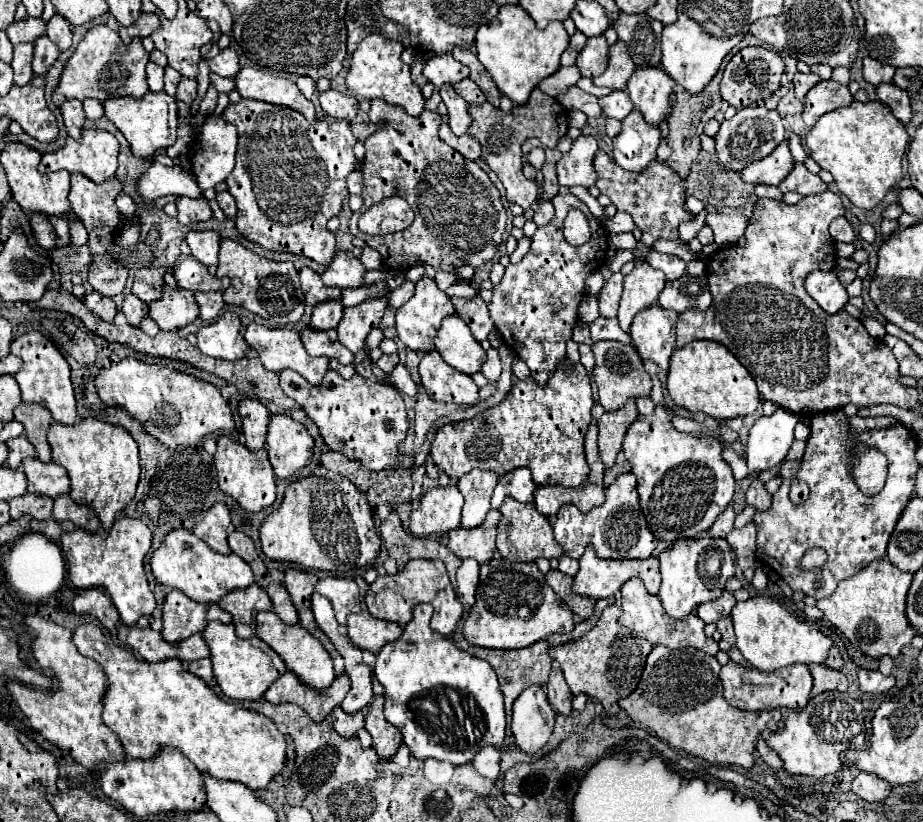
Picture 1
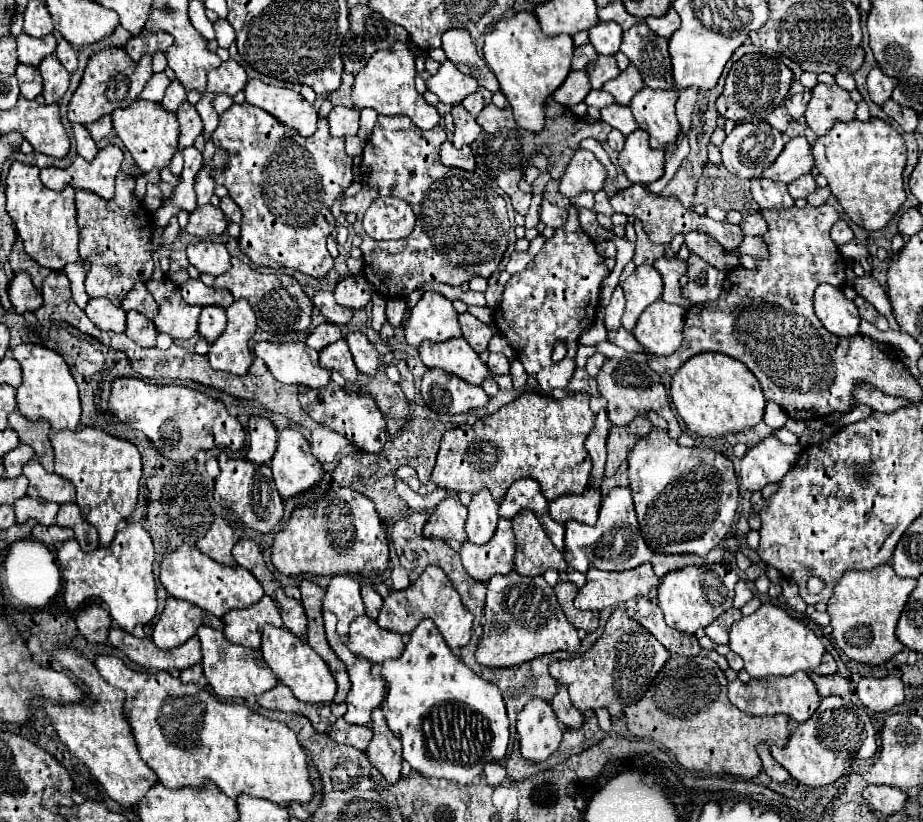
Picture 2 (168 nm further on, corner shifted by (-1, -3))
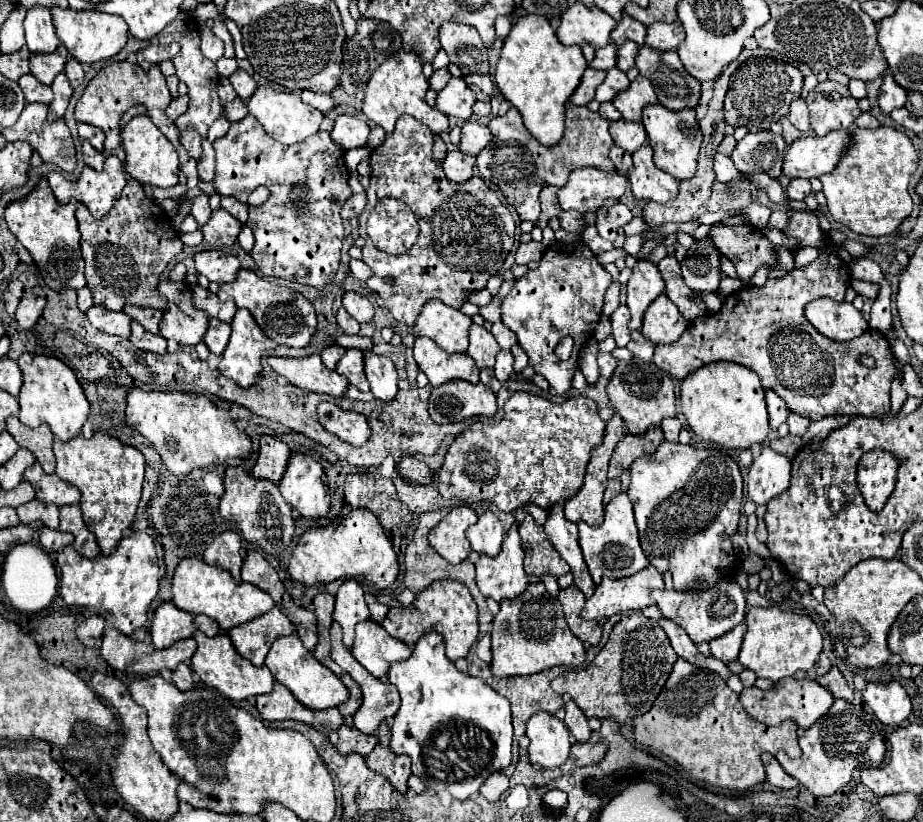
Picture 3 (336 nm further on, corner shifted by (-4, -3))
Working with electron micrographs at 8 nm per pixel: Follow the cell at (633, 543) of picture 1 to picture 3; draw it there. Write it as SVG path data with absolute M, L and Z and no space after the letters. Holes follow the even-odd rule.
M626 493L616 495L606 505L606 519L600 527L590 527L586 523L580 523L578 537L580 537L584 561L590 569L590 575L596 585L602 581L602 577L622 579L622 577L630 577L630 575L642 571L644 567L648 567L648 559L644 557L640 541L638 541L638 529L636 529L636 521L634 521L632 503Z

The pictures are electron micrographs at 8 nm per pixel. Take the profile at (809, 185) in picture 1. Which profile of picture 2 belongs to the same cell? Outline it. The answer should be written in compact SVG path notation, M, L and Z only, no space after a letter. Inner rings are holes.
M811 173L801 175L801 177L795 179L793 183L789 183L789 195L791 195L793 199L797 199L797 197L807 197L807 195L813 193L815 189L817 189L817 183L815 183L815 179L813 179Z

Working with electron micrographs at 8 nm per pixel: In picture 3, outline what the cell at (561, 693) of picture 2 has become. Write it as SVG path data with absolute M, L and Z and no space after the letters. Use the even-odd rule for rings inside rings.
M568 701L568 703L564 705L564 709L566 709L566 719L564 719L564 723L566 723L568 731L570 731L572 735L578 735L576 741L586 743L586 741L590 739L590 733L592 733L590 725L588 725L588 719L586 719L584 713L576 707L576 703L572 703L572 701Z

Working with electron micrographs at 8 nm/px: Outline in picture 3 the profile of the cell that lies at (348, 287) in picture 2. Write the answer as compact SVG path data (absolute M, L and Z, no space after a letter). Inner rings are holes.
M346 291L346 293L344 293L342 305L344 305L344 309L348 311L348 315L354 317L358 323L370 323L372 317L374 317L374 307L372 307L372 303L370 303L364 295L358 295L358 293L354 293L354 291Z

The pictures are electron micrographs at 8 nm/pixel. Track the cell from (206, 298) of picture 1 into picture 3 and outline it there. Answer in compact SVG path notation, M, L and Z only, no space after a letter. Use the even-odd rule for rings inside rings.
M210 319L210 327L208 327L206 335L204 335L204 343L208 345L210 353L222 355L226 345L228 345L228 337L230 337L230 325L220 323L218 319Z

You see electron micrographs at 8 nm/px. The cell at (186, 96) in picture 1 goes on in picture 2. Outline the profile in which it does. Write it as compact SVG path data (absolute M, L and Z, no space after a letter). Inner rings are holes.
M183 101L179 105L177 119L179 119L179 125L181 125L181 135L179 135L179 147L177 147L177 151L183 151L185 147L193 145L195 137L203 129L203 123L201 123L201 117L199 117L195 105L191 105L189 101Z

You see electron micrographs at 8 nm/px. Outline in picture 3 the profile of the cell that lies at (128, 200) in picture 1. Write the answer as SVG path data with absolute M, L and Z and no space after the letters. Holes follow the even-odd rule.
M120 61L120 63L110 63L108 67L104 67L102 71L96 73L96 77L88 83L84 95L78 99L76 103L76 109L74 109L74 117L82 123L88 123L88 125L94 125L98 129L104 131L106 135L106 141L104 141L104 149L106 153L114 151L120 147L120 119L122 115L134 107L134 105L144 105L146 107L146 113L148 117L152 119L152 123L166 135L166 139L176 147L178 151L178 157L180 157L180 163L188 163L188 153L184 151L182 143L180 143L180 131L178 127L166 117L166 107L170 105L172 101L172 95L166 87L166 81L164 81L164 75L160 71L160 67L152 67L148 73L142 71L138 65L132 65L128 61Z

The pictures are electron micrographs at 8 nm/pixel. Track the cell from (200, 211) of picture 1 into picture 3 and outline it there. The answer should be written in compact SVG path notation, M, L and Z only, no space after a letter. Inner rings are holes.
M218 209L212 213L210 221L202 227L202 233L204 233L204 241L208 241L210 245L230 247L236 243L240 229L242 229L240 221L236 221L224 209Z

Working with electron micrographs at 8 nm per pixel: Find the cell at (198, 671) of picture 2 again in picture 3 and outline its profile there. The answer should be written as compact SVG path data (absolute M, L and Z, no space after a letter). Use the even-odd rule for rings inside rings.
M180 663L180 667L176 667L172 671L172 683L180 689L180 691L188 691L194 687L194 671L190 669L190 665Z

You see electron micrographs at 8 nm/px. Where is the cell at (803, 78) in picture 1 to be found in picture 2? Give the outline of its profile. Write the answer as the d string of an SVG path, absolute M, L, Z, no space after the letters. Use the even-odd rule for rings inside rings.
M805 89L803 93L797 93L797 95L791 95L787 101L785 101L785 107L787 107L787 113L793 117L793 119L799 119L803 113L805 113L805 107L811 99L811 91Z

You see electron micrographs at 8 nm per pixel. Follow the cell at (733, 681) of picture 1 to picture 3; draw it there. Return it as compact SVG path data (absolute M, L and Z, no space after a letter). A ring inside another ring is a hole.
M782 679L778 681L778 687L774 689L768 689L768 691L762 691L758 687L752 687L752 689L744 689L742 695L740 695L740 701L744 705L744 709L754 717L758 719L760 723L766 723L766 725L780 725L782 721L790 719L794 723L798 723L798 727L802 729L808 729L812 727L834 703L834 697L828 689L824 689L822 685L818 685L816 681L812 679Z

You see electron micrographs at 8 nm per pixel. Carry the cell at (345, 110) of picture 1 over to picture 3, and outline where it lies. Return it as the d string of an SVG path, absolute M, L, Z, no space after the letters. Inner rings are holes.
M340 115L340 117L336 117L334 129L332 129L332 133L330 133L332 141L334 141L342 151L366 147L368 135L370 135L368 123L362 121L362 119L358 119L358 117L354 117L354 115Z

